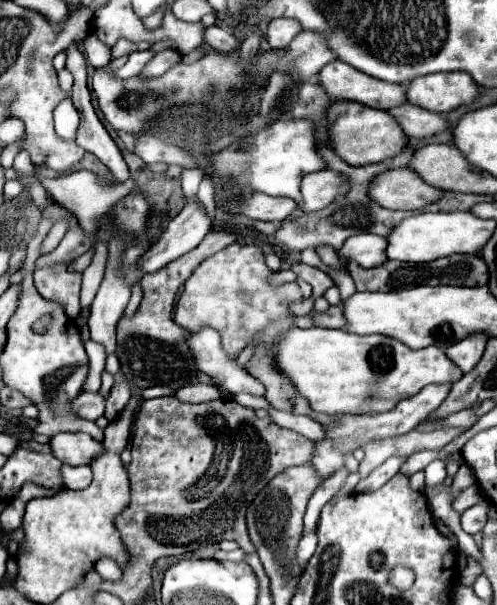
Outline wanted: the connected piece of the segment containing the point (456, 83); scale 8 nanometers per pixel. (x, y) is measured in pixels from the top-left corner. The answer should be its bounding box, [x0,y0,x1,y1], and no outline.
[407,71,477,113]

